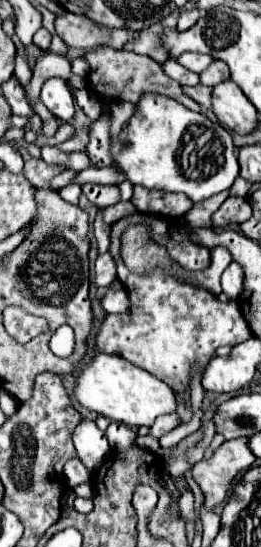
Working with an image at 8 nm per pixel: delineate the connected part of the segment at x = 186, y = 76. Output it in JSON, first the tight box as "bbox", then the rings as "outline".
{"bbox":[162,58,200,86],"outline":[[[168,58],[168,60],[162,64],[162,70],[164,70],[166,76],[170,76],[172,80],[176,80],[176,82],[182,84],[182,86],[194,86],[194,84],[200,82],[200,80],[198,80],[198,74],[186,70],[186,68],[180,66],[174,58]]]}

